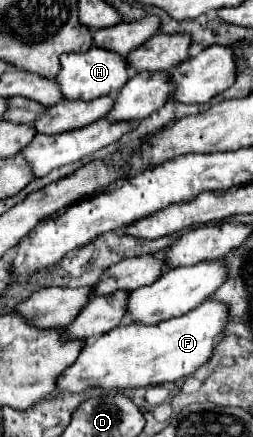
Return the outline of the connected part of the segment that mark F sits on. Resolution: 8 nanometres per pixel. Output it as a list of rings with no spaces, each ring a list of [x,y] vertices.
[[[207,300],[183,316],[159,322],[159,326],[127,326],[119,324],[107,334],[85,342],[79,358],[57,378],[57,394],[79,394],[89,388],[127,390],[175,382],[193,374],[203,366],[215,346],[215,338],[223,332],[227,306]]]

